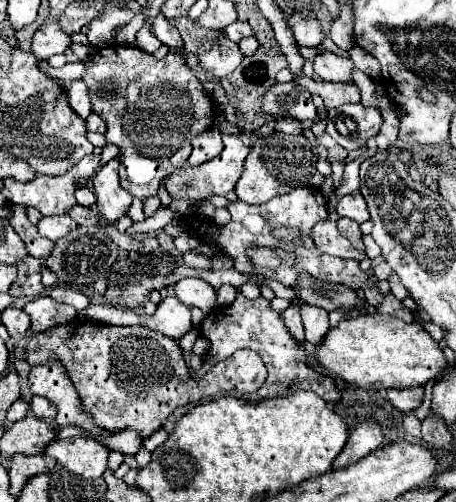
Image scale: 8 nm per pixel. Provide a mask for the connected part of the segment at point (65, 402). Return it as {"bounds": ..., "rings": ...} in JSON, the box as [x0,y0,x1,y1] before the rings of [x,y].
{"bounds":[29,361,109,435],"rings":[[[59,361],[33,367],[29,373],[29,389],[33,395],[45,397],[57,407],[53,425],[79,425],[91,433],[109,435],[109,431],[93,425],[93,421],[83,413],[79,395]]]}

